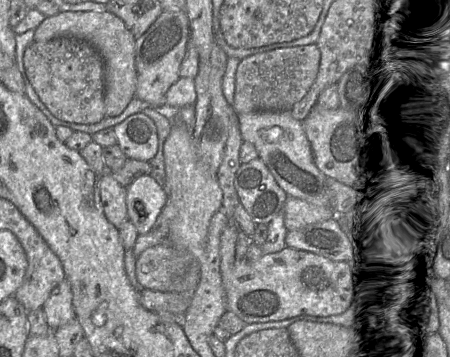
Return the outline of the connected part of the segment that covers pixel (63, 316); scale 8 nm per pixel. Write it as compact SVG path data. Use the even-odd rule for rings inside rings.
M65 278L52 289L42 308L46 322L52 330L76 318L72 305L71 286Z

